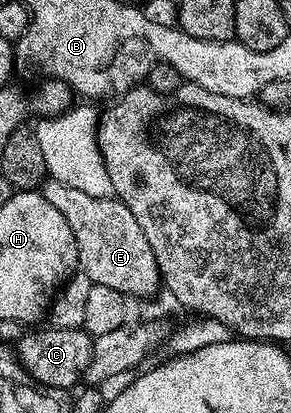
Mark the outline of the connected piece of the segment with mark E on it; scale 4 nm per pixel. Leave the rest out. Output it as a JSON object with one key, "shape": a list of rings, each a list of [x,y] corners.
{"shape":[[[47,178],[41,184],[42,195],[57,211],[64,213],[76,237],[78,269],[90,283],[105,285],[125,296],[146,299],[159,292],[161,274],[152,247],[137,224],[132,211],[117,197],[93,198],[59,179]]]}

